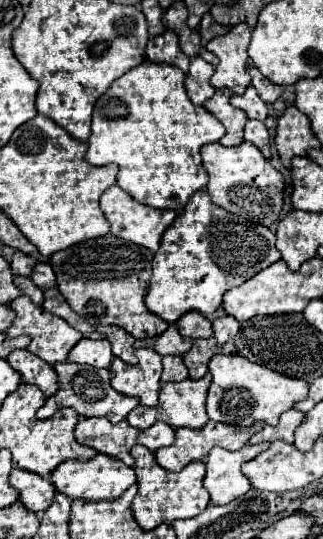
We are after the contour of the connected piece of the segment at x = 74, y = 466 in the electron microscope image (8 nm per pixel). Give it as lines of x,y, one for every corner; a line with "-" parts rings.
96,454
90,460
66,460
54,468
50,474
52,484
56,486
58,492
70,496
70,498
86,498
86,500
116,500
120,498
134,482
136,474
130,466
122,464
120,460
104,454

